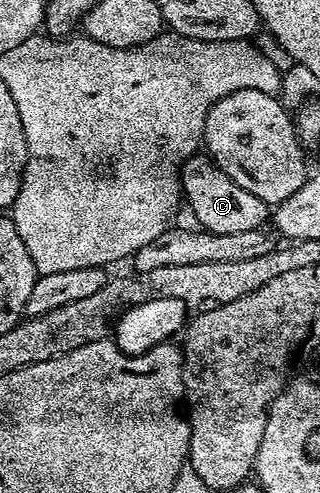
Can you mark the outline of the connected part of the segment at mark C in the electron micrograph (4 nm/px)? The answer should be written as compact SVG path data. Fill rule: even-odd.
M197 153L186 159L180 168L180 184L183 200L189 205L197 223L203 230L215 235L237 235L242 232L261 230L270 219L270 207L248 190L242 189L226 176L205 154Z

